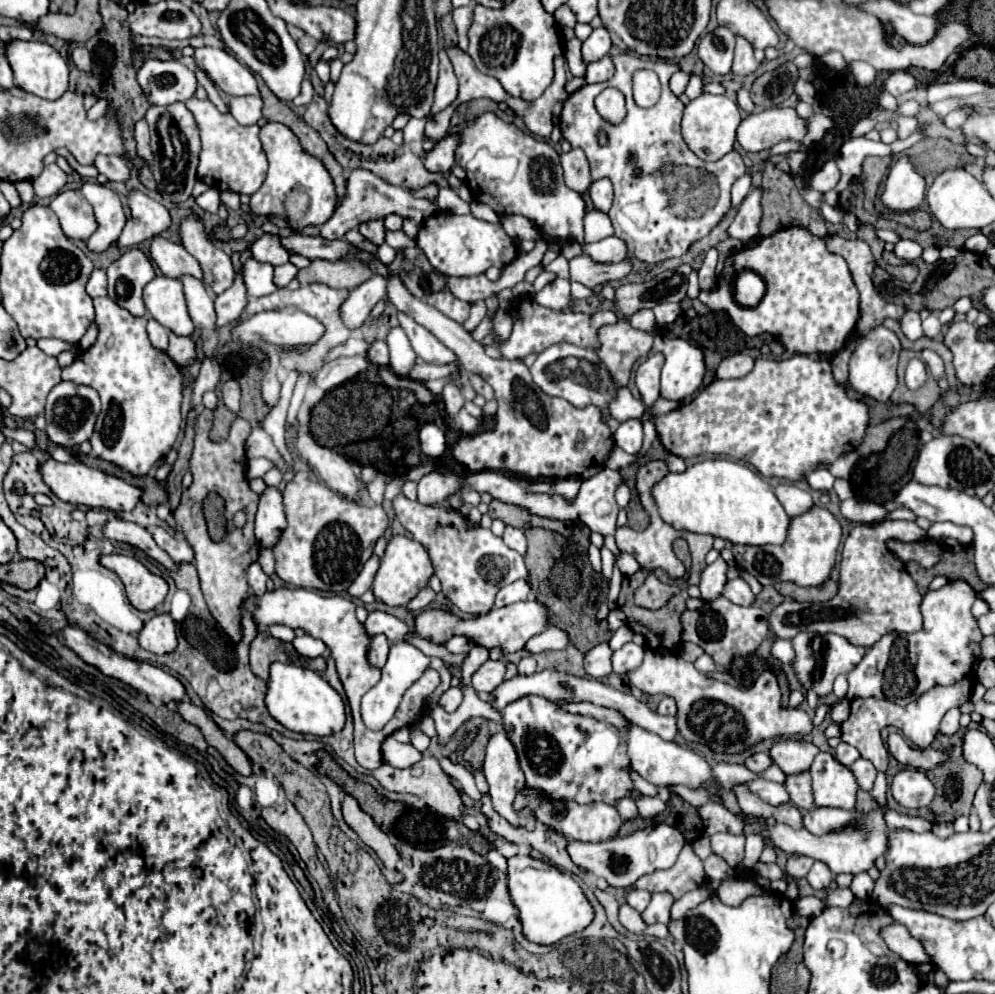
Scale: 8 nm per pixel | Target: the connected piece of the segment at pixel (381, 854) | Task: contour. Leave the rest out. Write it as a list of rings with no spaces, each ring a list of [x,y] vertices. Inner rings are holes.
[[[346,796],[342,802],[342,812],[344,812],[344,820],[346,824],[362,838],[364,844],[368,844],[378,858],[384,862],[384,866],[388,870],[394,870],[394,844],[390,842],[388,834],[382,832],[372,818],[368,818],[368,814],[364,814],[364,810],[360,810],[358,802],[352,796]]]

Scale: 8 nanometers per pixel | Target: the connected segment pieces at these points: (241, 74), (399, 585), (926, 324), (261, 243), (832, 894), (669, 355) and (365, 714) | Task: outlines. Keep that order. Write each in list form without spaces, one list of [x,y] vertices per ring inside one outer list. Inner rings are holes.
[[[196,48],[194,58],[198,66],[222,92],[230,96],[246,96],[246,94],[258,96],[258,84],[254,74],[226,50]]]
[[[394,536],[386,546],[384,558],[380,560],[380,568],[374,578],[372,592],[378,600],[386,602],[388,606],[404,606],[424,586],[428,586],[432,576],[434,576],[434,564],[428,550],[410,536]]]
[[[930,314],[926,320],[922,320],[922,328],[924,328],[924,336],[928,336],[928,338],[936,338],[936,336],[940,334],[942,324],[938,322],[936,314]]]
[[[266,232],[258,240],[254,240],[250,250],[252,250],[252,256],[256,260],[268,262],[268,264],[274,264],[274,266],[284,264],[290,258],[288,250],[284,250],[284,246],[280,246],[280,242],[276,242],[276,234],[272,234],[272,232]]]
[[[850,888],[828,890],[828,896],[824,898],[826,906],[850,906],[852,902],[854,902],[854,894],[850,892]]]
[[[654,334],[654,352],[662,352],[666,356],[666,364],[664,364],[664,374],[662,374],[662,396],[682,402],[686,396],[692,396],[698,386],[702,384],[704,372],[706,372],[706,364],[704,364],[704,354],[698,346],[692,346],[690,342],[686,342],[684,338],[670,338],[666,334]]]
[[[396,642],[396,644],[392,644],[390,646],[390,654],[388,654],[388,662],[382,668],[380,682],[372,690],[368,690],[364,694],[364,698],[362,698],[362,720],[364,720],[364,724],[368,728],[372,728],[372,730],[382,730],[384,724],[396,714],[396,710],[400,706],[400,698],[404,696],[404,690],[408,690],[408,686],[412,686],[412,682],[416,682],[416,678],[420,678],[420,674],[424,674],[424,670],[428,670],[428,668],[438,670],[438,674],[442,678],[436,694],[428,700],[428,712],[430,712],[436,706],[438,696],[450,688],[450,678],[452,676],[450,676],[448,666],[440,658],[430,658],[422,650],[418,650],[416,646],[412,646],[408,642]]]

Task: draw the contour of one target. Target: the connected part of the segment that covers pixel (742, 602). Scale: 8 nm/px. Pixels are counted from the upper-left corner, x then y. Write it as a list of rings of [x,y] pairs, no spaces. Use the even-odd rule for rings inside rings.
[[[736,578],[736,580],[728,580],[726,588],[724,588],[724,596],[738,604],[738,606],[750,606],[754,604],[756,600],[756,594],[752,592],[752,588],[748,586],[748,582],[744,582],[742,578]]]

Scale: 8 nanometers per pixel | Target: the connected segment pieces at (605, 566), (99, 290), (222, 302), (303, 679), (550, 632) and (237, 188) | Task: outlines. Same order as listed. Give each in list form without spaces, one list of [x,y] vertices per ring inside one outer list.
[[[602,548],[602,576],[606,582],[612,580],[612,566],[614,566],[614,554],[608,548]]]
[[[94,270],[88,284],[86,292],[96,298],[96,296],[106,296],[106,270]]]
[[[238,272],[234,284],[224,294],[216,296],[216,300],[214,300],[216,316],[218,316],[216,324],[224,326],[224,324],[230,324],[230,322],[238,320],[242,316],[246,304],[248,304],[248,292],[244,290],[242,272]]]
[[[274,662],[270,666],[266,708],[282,726],[302,734],[332,736],[340,732],[346,724],[346,706],[342,696],[328,684],[322,674],[294,664]]]
[[[550,626],[546,632],[534,636],[528,640],[528,644],[524,646],[528,652],[532,654],[538,654],[542,650],[564,650],[568,648],[572,642],[570,642],[570,636],[566,630],[558,628],[558,626]]]
[[[196,96],[188,100],[188,110],[192,110],[196,124],[200,128],[200,140],[202,140],[202,152],[198,164],[200,180],[218,190],[254,194],[262,186],[268,170],[268,160],[258,140],[260,128],[256,124],[240,126],[230,114],[220,114],[210,100],[198,100]]]

